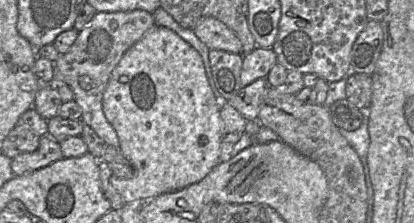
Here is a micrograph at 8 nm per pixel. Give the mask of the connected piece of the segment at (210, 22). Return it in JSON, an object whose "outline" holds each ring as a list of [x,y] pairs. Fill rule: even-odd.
{"outline":[[[214,17],[201,18],[193,29],[197,38],[210,50],[242,54],[243,46],[237,35]]]}

